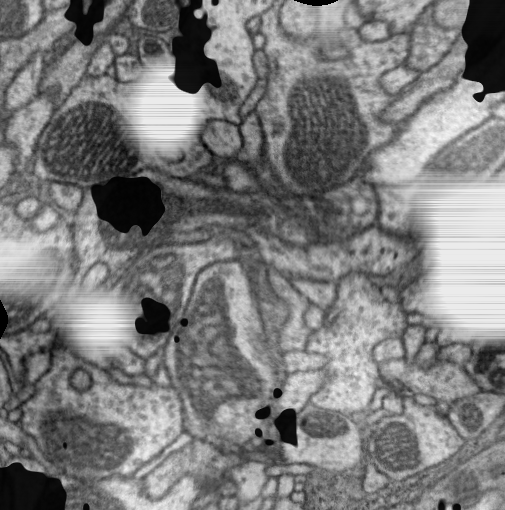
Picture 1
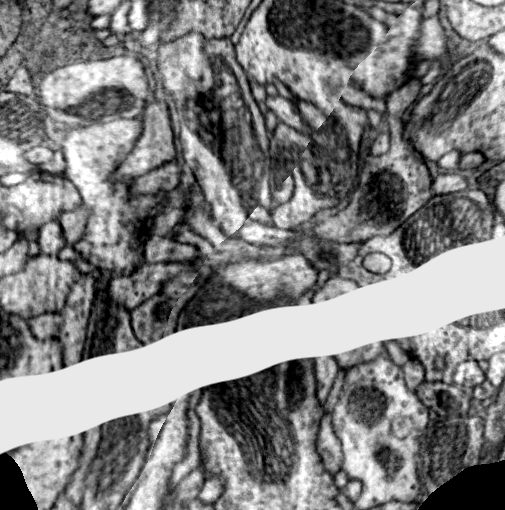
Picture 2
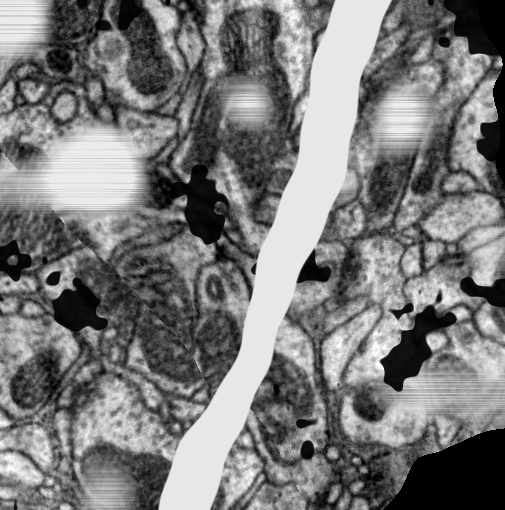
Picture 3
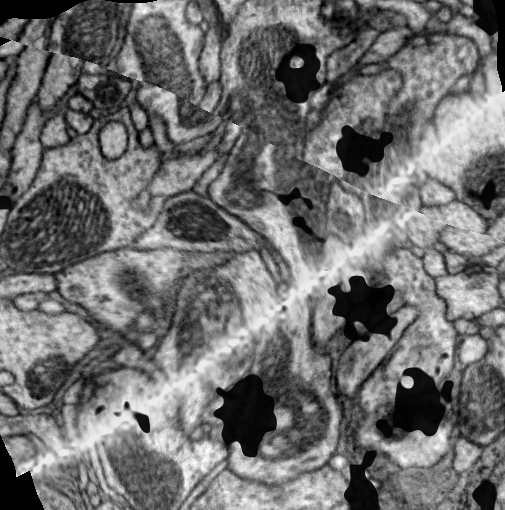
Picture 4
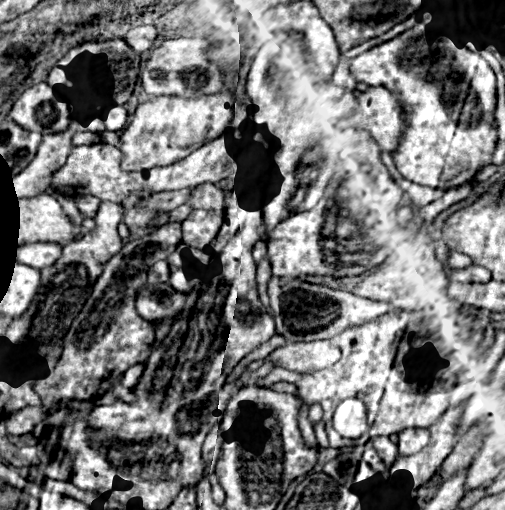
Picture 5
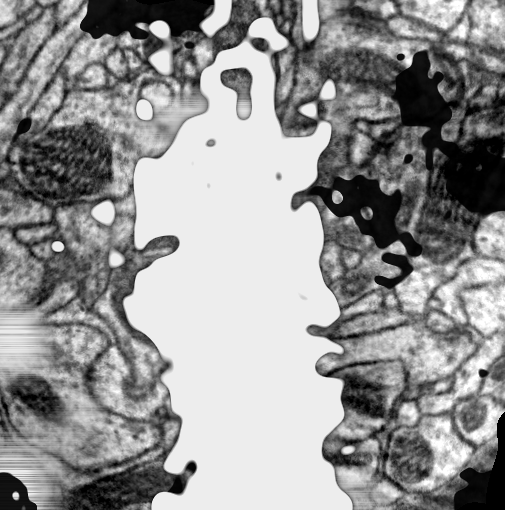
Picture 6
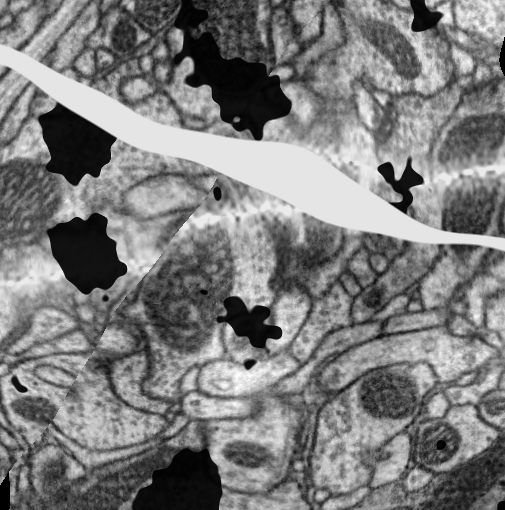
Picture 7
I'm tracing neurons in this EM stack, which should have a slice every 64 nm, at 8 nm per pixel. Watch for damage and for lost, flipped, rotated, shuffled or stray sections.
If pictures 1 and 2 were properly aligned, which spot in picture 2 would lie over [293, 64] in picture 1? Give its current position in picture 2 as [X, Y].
[304, 474]

